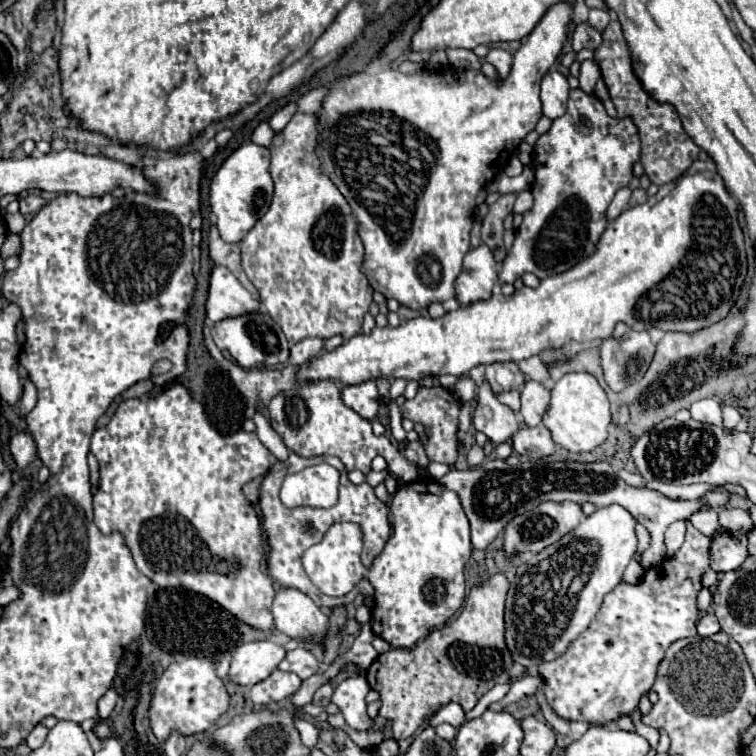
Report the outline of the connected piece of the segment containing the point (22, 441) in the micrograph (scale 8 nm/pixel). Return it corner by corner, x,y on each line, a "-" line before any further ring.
17,432
11,436
11,454
17,466
23,470
29,462
37,458
37,444
29,432

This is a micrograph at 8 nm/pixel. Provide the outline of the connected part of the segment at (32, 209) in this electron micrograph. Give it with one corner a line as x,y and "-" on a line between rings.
29,194
29,196
25,196
25,198
21,198
21,200
19,200
19,206
21,206
21,208
19,208
19,212
21,212
21,214
35,214
35,212
39,212
45,204
47,204
47,200
45,200
45,198

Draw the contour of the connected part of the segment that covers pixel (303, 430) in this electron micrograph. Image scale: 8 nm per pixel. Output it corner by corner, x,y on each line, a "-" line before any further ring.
329,380
307,382
303,386
279,392
277,396
271,398
267,410
271,418
271,428
283,438
287,448
297,456
303,458
327,456
327,454
337,456
347,470
361,470
363,474
367,474
371,468
371,460
377,454
381,454
387,460
391,474
401,482
415,480
419,474
417,468
419,466
427,468
429,464
429,458
419,440
409,442
409,446
399,450
391,444
387,436
375,436
369,420
361,418
357,412
341,404
341,392

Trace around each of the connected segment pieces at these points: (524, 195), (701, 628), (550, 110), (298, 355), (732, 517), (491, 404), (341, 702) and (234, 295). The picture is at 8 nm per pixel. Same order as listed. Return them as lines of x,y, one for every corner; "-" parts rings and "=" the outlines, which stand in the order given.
525,190
525,192
519,192
519,194
517,194
517,198
515,198
513,212
519,212
519,214
523,214
523,212
527,212
531,206
533,206
533,196
531,196
531,192
529,192
529,190
=
705,614
701,620
699,620
699,624
697,624
697,634
699,636
713,636
713,634
717,634
721,628
719,628
719,622
717,622
717,618
715,618
715,614
=
549,70
543,80
541,80
541,104
543,104
543,114
547,118
559,118
565,114
567,108
567,98
569,98
569,84
567,78
557,72
=
305,338
305,340
291,346
289,362
295,364
295,366
301,366
301,364
309,362
311,358
319,356
321,350
323,350
323,340
321,338
=
723,510
719,514
719,524
723,528
729,528
729,530
741,530
741,532
749,532
753,528
753,522
749,520
749,514
743,512
743,510
=
485,380
477,388
477,408
473,412
473,426
475,430
485,432
493,444
507,442
511,434
519,428
513,410
493,396
=
363,674
341,680
333,692
333,704
341,710
347,724
355,730
369,730
373,726
373,720
367,716
367,692
369,684
=
225,266
213,268
207,296
207,318
211,322
245,316
259,310
259,300
255,300

